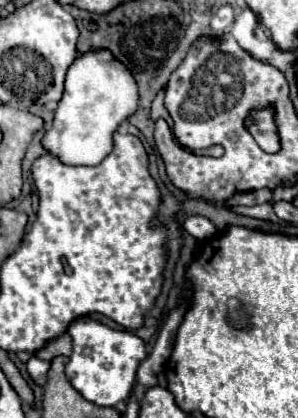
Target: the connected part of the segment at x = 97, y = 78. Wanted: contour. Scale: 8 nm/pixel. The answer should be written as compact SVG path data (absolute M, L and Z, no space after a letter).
M99 49L79 55L67 71L53 129L45 133L43 147L67 165L99 165L113 149L113 133L119 123L135 113L137 99L131 71L111 51Z

